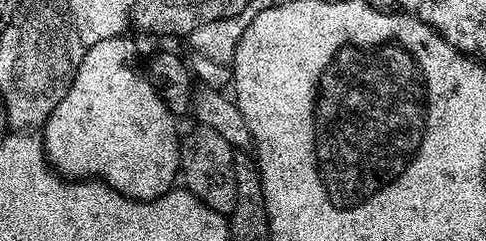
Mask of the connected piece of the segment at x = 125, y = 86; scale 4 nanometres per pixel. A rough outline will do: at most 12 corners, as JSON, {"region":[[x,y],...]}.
{"region":[[130,36],[90,46],[41,127],[48,164],[134,201],[180,130]]}

